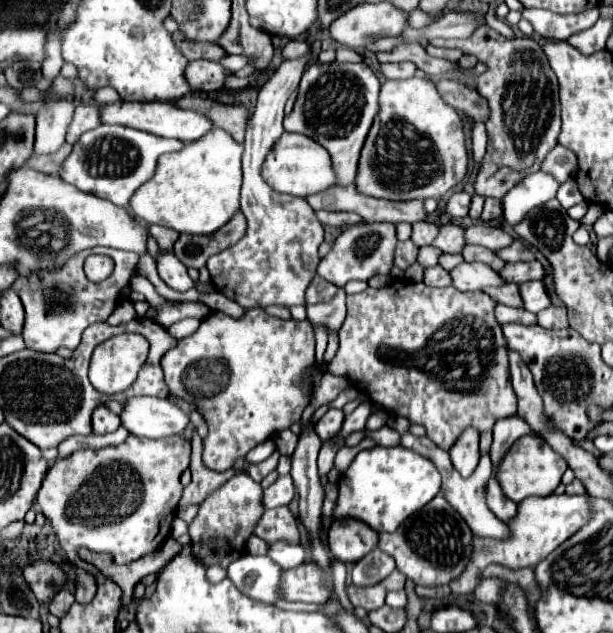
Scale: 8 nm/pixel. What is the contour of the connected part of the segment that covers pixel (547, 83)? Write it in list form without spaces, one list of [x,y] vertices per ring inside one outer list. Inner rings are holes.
[[[487,25],[467,39],[435,39],[433,45],[461,49],[489,67],[487,73],[477,77],[477,91],[489,101],[491,117],[485,123],[489,145],[475,179],[475,191],[481,197],[503,199],[523,177],[537,173],[547,153],[559,143],[561,105],[555,73],[551,73],[549,61],[535,39],[509,41]]]

